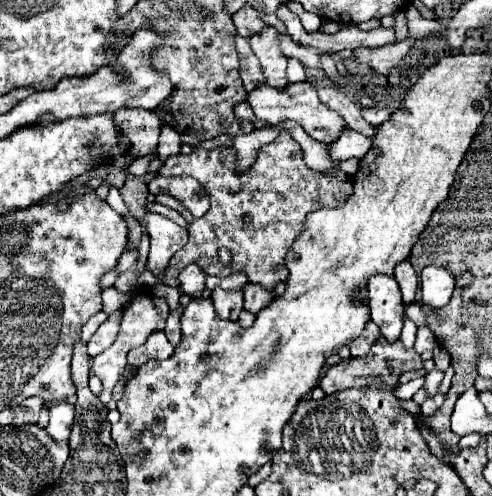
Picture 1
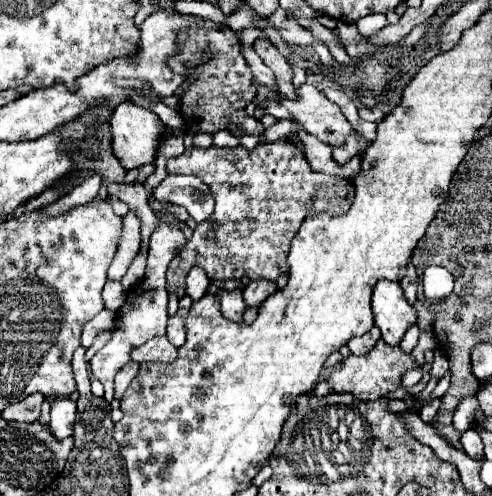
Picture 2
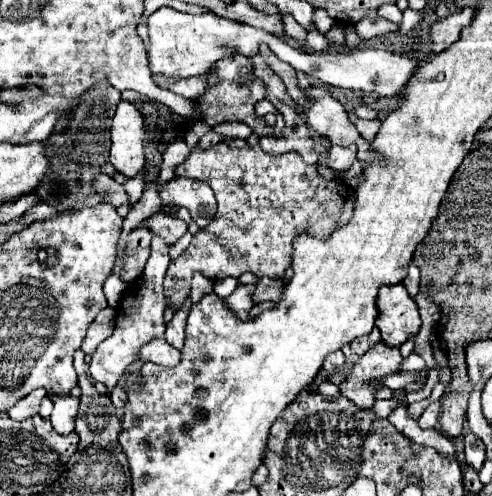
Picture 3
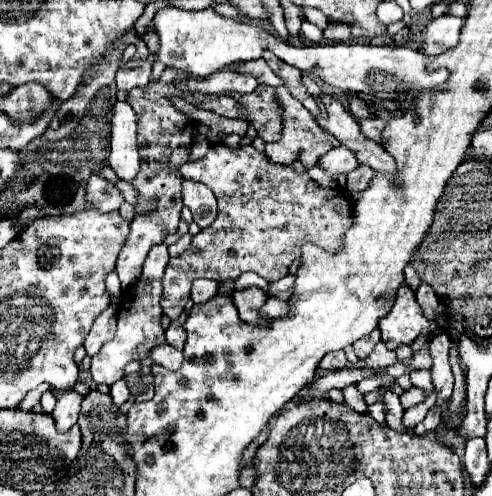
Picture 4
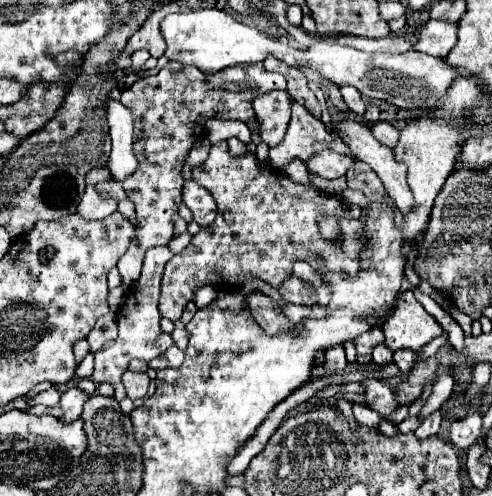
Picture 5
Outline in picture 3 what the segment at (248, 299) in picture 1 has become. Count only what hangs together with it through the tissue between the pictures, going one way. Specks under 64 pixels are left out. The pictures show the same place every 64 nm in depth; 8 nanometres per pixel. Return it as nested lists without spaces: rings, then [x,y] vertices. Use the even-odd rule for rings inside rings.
[[[260,278],[258,284],[256,284],[256,290],[252,294],[252,302],[258,304],[258,302],[276,302],[280,292],[282,292],[282,282],[280,280],[272,280],[272,278]]]

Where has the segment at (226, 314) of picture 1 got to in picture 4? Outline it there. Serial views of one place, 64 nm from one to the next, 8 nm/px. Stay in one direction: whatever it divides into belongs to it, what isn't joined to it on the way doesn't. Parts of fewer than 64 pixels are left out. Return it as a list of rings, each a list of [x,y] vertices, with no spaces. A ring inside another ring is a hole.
[[[250,286],[250,288],[244,288],[244,290],[236,290],[232,294],[232,300],[234,300],[234,306],[238,308],[240,320],[244,320],[248,324],[264,324],[264,320],[268,318],[268,316],[258,314],[262,304],[266,302],[266,296],[260,288]]]

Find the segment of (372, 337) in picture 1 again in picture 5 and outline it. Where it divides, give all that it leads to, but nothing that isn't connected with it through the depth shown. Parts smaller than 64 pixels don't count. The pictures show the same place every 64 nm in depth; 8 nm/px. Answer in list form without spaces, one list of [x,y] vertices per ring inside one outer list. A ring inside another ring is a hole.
[[[372,328],[370,332],[358,336],[358,338],[354,340],[356,350],[358,350],[358,362],[360,362],[360,364],[372,362],[372,350],[374,350],[374,346],[378,346],[378,344],[382,344],[382,342],[384,342],[384,334],[382,334],[380,328]]]

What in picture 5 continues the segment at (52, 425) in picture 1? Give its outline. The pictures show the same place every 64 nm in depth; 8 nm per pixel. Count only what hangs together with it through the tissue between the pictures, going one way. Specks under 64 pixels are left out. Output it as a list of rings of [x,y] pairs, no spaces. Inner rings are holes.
[[[68,388],[62,398],[60,398],[60,406],[62,406],[62,416],[60,420],[64,420],[66,424],[70,424],[72,420],[78,420],[82,414],[82,404],[88,400],[88,394],[84,394],[78,388]]]

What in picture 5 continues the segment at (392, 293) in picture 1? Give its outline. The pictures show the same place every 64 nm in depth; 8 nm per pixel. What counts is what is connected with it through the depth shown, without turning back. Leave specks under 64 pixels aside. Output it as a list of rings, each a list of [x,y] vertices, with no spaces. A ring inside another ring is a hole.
[[[412,290],[400,292],[392,316],[382,324],[382,332],[386,336],[384,344],[390,350],[410,348],[414,352],[420,352],[432,338],[442,336],[440,324],[414,298]]]

